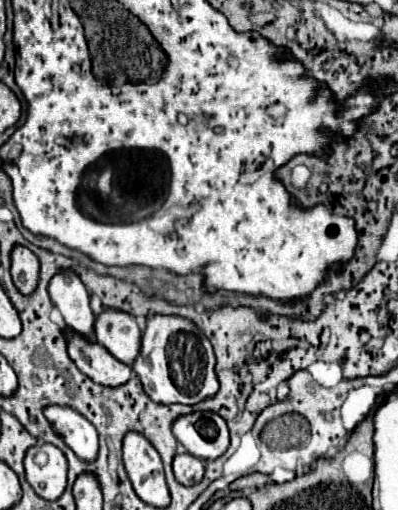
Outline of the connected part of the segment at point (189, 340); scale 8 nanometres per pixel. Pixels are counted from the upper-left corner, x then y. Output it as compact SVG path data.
M153 315L147 319L147 329L141 339L141 357L133 363L133 371L139 375L149 399L159 405L197 405L219 391L213 347L209 339L183 317Z

